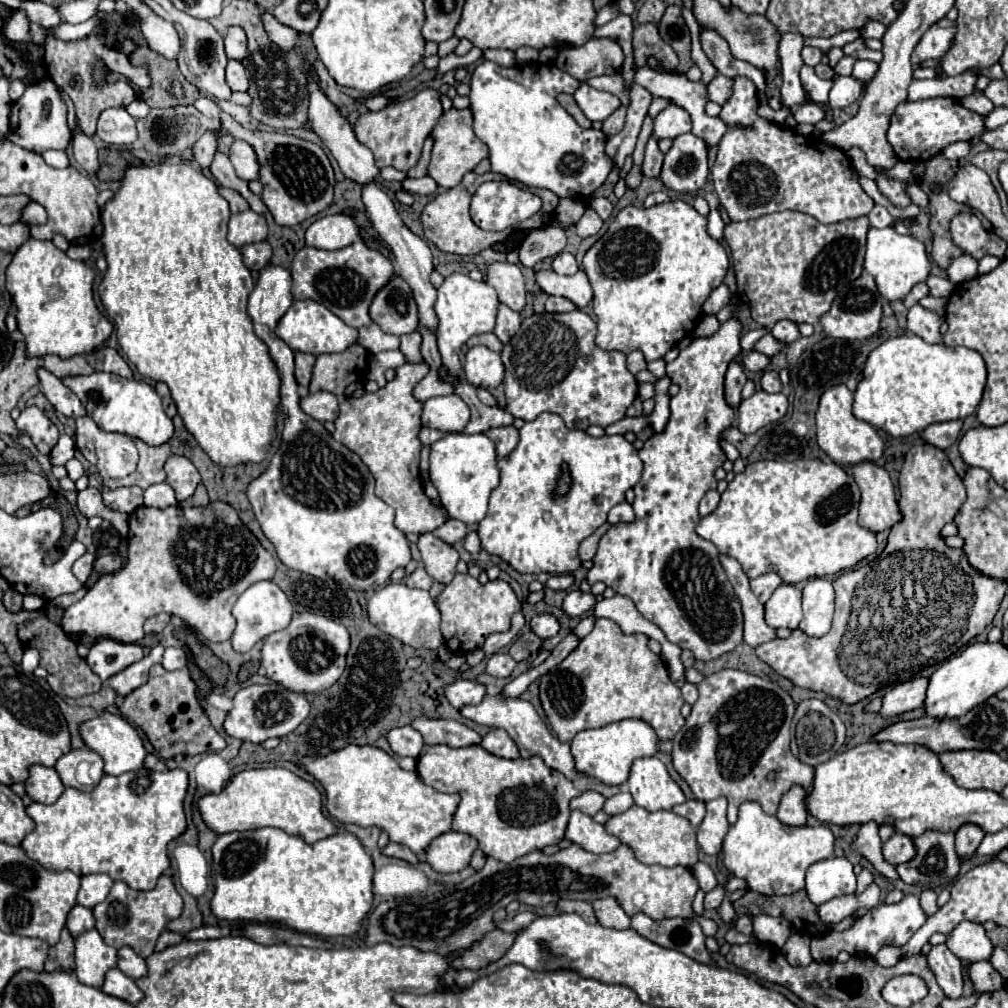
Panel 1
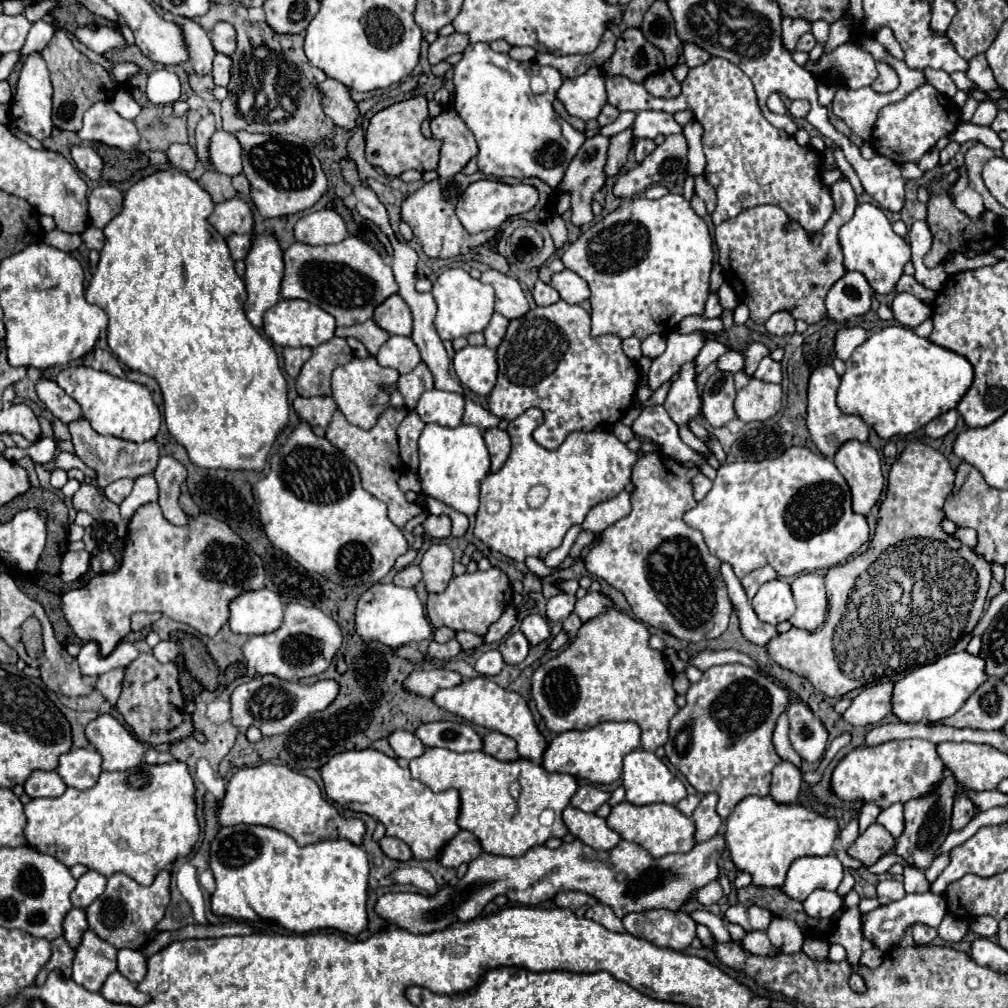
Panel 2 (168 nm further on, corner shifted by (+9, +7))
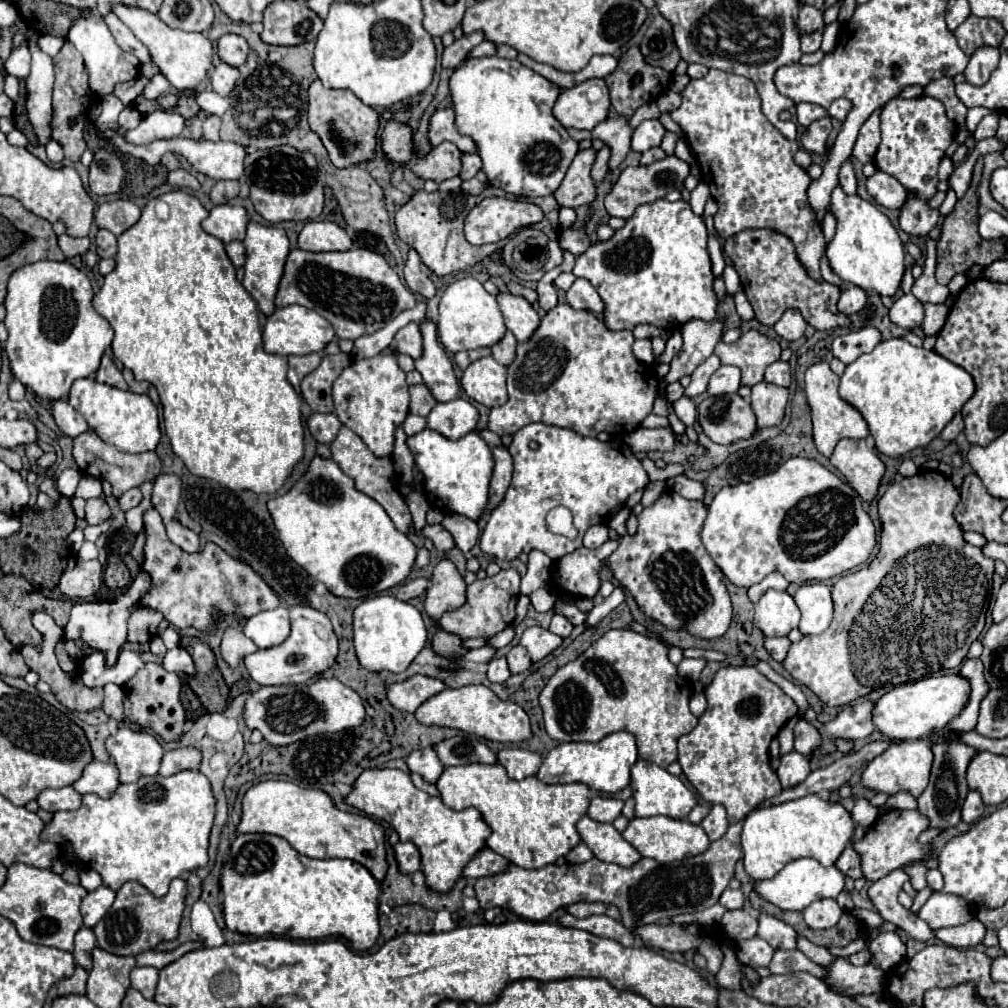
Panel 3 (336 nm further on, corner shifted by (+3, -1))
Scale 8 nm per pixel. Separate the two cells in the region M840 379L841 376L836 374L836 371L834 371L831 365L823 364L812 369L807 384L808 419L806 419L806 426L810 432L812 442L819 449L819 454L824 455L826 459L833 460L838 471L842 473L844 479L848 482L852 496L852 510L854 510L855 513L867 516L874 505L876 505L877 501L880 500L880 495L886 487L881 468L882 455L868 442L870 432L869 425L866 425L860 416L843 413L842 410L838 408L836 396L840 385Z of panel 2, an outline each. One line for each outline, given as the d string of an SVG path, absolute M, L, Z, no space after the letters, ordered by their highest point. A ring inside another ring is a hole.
M823 364L812 369L807 384L808 419L806 419L806 426L810 432L812 442L819 449L819 454L831 460L833 460L836 451L843 443L851 441L851 439L856 439L861 443L869 441L869 425L866 425L858 415L843 413L836 404L840 379L841 376L836 374L831 365Z
M851 439L838 448L833 463L850 486L852 510L869 515L886 487L881 468L882 455L869 442Z

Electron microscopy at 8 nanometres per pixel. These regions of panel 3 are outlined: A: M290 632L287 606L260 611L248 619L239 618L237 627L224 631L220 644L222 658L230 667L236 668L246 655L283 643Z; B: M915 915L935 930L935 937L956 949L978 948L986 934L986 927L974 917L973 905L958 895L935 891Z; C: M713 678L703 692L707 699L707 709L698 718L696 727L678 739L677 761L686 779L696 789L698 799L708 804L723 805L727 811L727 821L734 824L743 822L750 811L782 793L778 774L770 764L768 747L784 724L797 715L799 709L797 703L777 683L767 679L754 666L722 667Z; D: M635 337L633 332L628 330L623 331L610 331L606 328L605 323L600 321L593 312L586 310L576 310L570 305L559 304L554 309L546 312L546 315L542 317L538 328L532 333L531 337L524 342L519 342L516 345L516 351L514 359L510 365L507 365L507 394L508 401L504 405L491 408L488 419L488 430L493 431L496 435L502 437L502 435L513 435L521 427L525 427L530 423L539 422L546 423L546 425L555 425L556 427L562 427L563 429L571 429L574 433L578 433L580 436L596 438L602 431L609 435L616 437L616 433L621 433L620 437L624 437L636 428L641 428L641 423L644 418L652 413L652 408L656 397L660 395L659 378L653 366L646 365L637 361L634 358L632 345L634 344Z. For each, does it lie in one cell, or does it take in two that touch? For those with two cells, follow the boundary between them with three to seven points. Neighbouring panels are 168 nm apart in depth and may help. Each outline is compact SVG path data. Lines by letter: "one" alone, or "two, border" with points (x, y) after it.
A: two, border (245, 619), (242, 631), (258, 648)
B: two, border (974, 917), (961, 924), (945, 926), (935, 930)
C: one
D: one

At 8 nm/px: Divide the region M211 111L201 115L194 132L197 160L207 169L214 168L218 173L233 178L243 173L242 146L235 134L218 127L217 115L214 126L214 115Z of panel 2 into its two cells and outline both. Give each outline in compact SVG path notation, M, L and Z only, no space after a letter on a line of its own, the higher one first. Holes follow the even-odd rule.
M208 110L208 112L200 118L198 121L198 125L195 129L195 153L197 153L197 160L200 160L201 163L207 169L210 169L210 160L209 160L209 151L208 145L210 142L210 137L212 134L216 132L218 129L217 125L217 115L216 115L216 126L214 126L214 115L211 113L212 110Z
M218 127L210 137L208 151L210 166L218 173L230 178L243 173L242 146L235 134Z

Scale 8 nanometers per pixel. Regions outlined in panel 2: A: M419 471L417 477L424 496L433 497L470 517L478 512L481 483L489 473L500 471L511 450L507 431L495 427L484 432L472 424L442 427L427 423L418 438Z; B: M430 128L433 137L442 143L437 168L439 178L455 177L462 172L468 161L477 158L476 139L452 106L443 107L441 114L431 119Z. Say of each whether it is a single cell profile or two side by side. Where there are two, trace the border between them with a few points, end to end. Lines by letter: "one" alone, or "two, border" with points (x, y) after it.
A: two, border (483, 432), (482, 438), (490, 458), (489, 472)
B: one

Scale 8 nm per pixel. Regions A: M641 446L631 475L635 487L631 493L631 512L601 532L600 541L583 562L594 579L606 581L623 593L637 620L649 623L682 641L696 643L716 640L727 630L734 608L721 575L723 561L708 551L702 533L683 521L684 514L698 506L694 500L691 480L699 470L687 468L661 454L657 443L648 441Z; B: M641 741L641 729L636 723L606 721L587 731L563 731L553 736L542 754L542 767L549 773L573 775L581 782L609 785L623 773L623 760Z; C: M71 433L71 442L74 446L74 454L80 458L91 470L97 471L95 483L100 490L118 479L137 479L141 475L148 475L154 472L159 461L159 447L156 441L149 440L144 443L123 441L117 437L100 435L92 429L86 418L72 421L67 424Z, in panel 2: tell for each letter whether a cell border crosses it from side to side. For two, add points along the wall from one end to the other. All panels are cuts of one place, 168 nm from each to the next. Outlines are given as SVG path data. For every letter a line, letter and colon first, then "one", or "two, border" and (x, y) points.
A: one
B: one
C: one

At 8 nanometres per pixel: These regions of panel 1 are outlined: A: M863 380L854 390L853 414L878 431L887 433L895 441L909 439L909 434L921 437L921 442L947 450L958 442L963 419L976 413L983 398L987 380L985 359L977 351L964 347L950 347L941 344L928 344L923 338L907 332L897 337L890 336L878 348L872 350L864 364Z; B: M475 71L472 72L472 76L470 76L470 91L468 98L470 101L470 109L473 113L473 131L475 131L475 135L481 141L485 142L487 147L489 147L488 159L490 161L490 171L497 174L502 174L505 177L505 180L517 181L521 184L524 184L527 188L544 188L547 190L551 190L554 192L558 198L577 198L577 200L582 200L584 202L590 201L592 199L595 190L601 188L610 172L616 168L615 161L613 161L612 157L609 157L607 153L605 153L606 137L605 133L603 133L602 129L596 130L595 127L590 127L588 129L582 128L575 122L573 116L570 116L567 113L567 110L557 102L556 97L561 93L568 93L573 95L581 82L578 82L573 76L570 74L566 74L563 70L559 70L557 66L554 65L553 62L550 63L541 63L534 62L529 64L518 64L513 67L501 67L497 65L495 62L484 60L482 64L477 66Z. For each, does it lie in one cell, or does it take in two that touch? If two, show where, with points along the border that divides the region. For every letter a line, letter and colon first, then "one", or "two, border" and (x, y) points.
A: two, border (962, 419), (948, 419), (946, 421), (930, 423), (918, 435)
B: one

